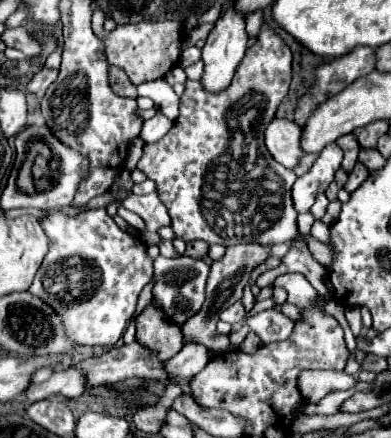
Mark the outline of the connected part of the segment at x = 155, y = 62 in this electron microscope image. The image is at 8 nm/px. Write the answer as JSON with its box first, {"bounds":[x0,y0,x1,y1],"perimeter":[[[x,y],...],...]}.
{"bounds":[105,21,183,83],"perimeter":[[[157,21],[157,23],[129,23],[117,25],[105,39],[105,55],[111,65],[127,71],[131,83],[143,83],[163,77],[179,61],[179,47],[183,43],[179,21]]]}

